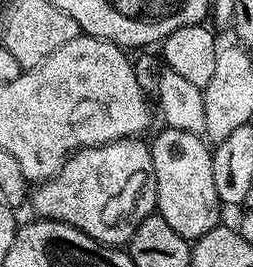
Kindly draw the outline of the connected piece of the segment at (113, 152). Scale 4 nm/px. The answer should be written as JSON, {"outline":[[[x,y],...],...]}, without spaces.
{"outline":[[[126,137],[120,141],[110,141],[104,145],[94,145],[88,149],[81,149],[67,158],[65,167],[56,177],[47,181],[40,181],[34,186],[29,197],[29,205],[35,208],[34,216],[48,221],[60,221],[72,225],[94,241],[103,245],[123,247],[130,242],[135,234],[135,226],[142,223],[145,218],[156,212],[157,183],[153,171],[151,146],[146,140]]]}

